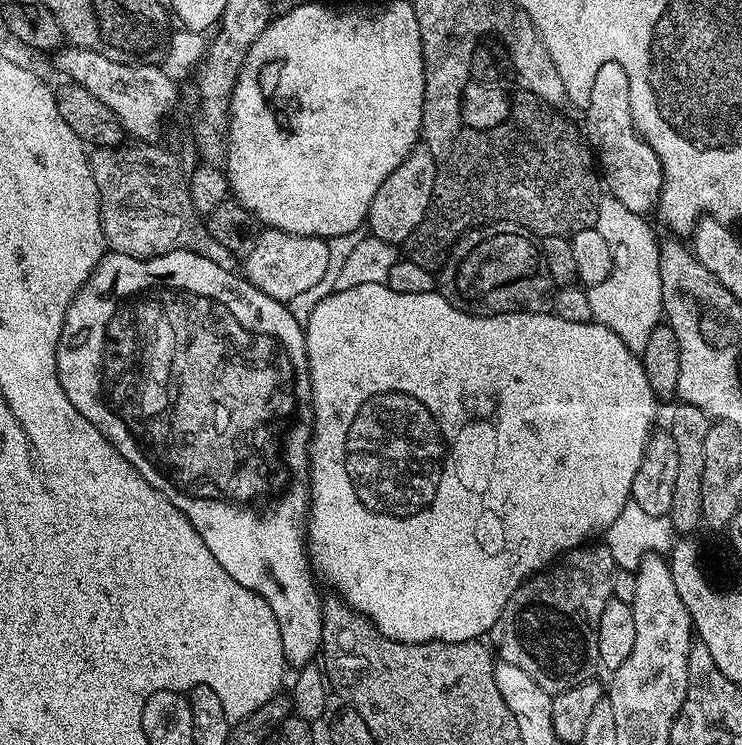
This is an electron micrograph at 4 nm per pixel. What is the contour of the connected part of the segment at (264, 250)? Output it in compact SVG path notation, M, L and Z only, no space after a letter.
M264 228L254 250L243 257L242 272L262 294L281 302L290 301L310 286L317 285L329 265L327 239L323 236L299 236L277 228Z

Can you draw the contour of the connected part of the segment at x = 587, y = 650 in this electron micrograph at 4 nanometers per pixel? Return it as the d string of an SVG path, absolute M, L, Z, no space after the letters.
M588 542L581 547L571 548L535 576L529 576L518 586L518 590L514 590L498 622L494 622L490 633L490 644L495 655L505 664L526 670L526 674L530 674L530 678L534 678L534 682L538 682L538 686L542 686L542 690L550 694L565 692L593 679L600 668L598 618L602 618L606 602L613 599L612 581L617 569L611 551L604 542Z

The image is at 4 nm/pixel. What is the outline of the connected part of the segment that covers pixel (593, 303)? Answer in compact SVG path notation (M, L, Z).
M611 194L605 195L600 202L598 218L596 219L596 229L602 238L606 238L606 243L610 245L610 254L612 255L612 276L606 278L598 286L587 289L590 298L590 310L592 311L592 320L597 324L604 324L632 352L643 354L646 350L646 341L650 339L650 334L661 323L664 316L664 307L662 306L662 294L660 293L660 245L656 236L652 233L652 228L647 224L647 219L642 218L641 213L626 210L622 202L615 200Z

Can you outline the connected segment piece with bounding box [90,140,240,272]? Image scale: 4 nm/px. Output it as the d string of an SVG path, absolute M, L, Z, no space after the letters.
M192 140L187 141L187 145L180 152L164 150L152 142L125 142L119 148L98 148L91 153L92 173L100 195L100 221L104 227L104 239L111 251L148 259L186 249L188 252L210 258L211 262L217 263L222 270L236 272L239 269L239 257L210 234L207 223L194 212L193 203L190 202L189 182L199 163L198 156L199 149Z

